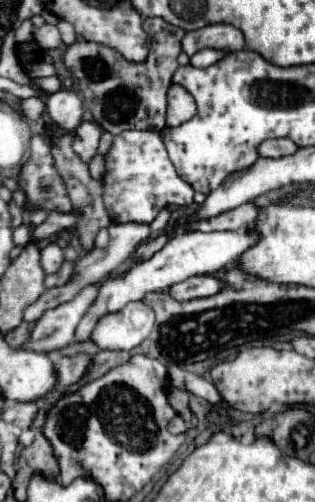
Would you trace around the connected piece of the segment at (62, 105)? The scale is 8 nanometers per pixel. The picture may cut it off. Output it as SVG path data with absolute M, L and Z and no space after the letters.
M59 90L47 96L47 114L55 126L65 132L75 132L83 122L83 102L73 90Z

